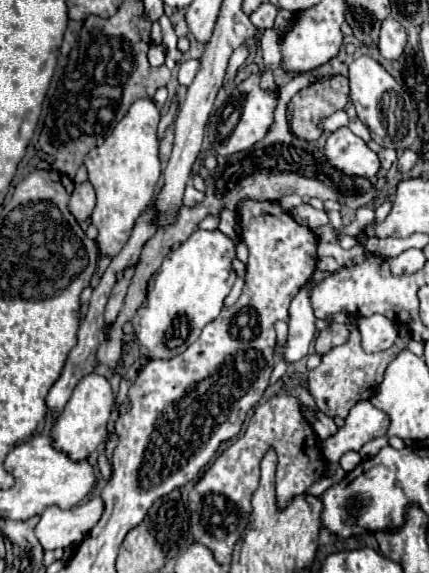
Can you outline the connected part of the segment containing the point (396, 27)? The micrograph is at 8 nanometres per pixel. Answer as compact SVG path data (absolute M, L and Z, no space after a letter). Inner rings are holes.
M393 17L385 19L385 23L381 25L381 39L379 39L379 53L385 59L399 59L405 55L407 49L407 35L405 29L401 27L401 23L397 23Z

